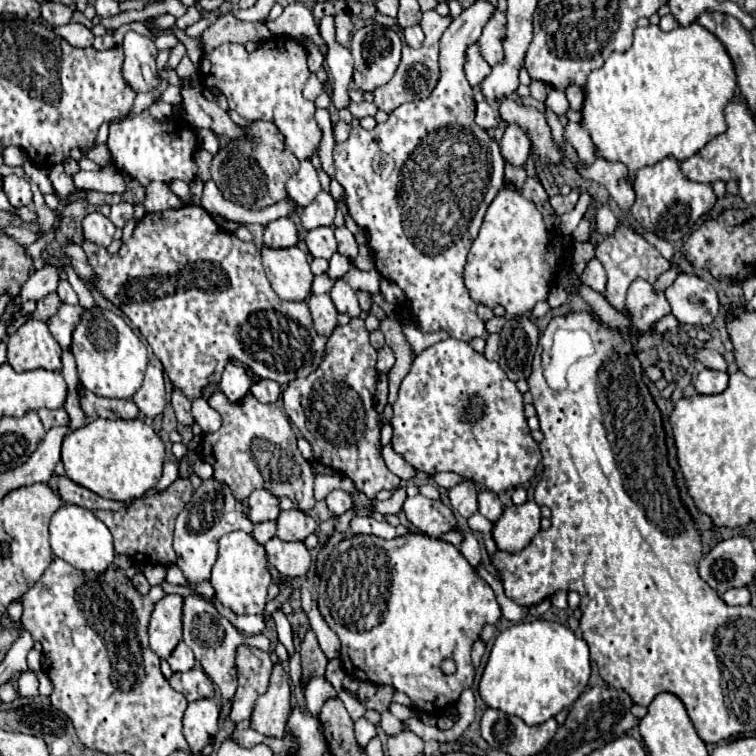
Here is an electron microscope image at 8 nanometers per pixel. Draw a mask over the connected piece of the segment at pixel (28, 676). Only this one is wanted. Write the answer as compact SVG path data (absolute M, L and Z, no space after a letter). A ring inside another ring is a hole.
M34 672L20 674L18 690L20 690L20 696L36 696L38 694L38 678L36 678L36 674Z

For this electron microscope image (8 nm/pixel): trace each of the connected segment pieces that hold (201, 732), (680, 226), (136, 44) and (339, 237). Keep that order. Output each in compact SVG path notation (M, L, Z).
M196 700L188 704L182 720L182 732L192 752L198 752L218 732L218 714L220 708L214 700Z
M668 156L668 160L660 160L660 164L640 168L632 186L636 192L636 200L630 208L630 214L636 218L636 222L640 222L644 230L654 232L658 238L668 242L684 240L686 234L692 232L698 218L704 216L716 202L712 186L688 180L680 172L680 162L672 160L672 156Z
M126 32L124 36L124 80L134 92L150 92L160 86L160 76L156 68L156 54L158 48L154 42L142 34L136 32Z
M346 226L336 228L336 242L338 242L338 252L342 256L346 256L352 262L352 266L354 266L354 260L358 256L358 244L356 244L352 232Z

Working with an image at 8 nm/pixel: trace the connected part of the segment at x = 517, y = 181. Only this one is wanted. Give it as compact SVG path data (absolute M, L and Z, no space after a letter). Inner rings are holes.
M506 166L506 176L504 176L504 180L506 180L506 188L510 188L510 190L520 190L522 188L522 184L524 184L524 180L526 180L526 170L524 168L514 168L514 166Z

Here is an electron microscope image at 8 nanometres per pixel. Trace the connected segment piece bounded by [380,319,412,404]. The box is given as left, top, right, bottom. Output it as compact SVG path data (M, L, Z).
M389 319L389 323L384 323L384 327L380 330L385 336L385 343L396 354L396 364L392 366L392 370L388 372L388 382L390 382L390 394L388 394L388 402L392 404L396 400L400 382L404 380L404 376L410 370L412 364L412 356L410 356L410 344L406 342L406 336L402 332L401 322L396 319Z

